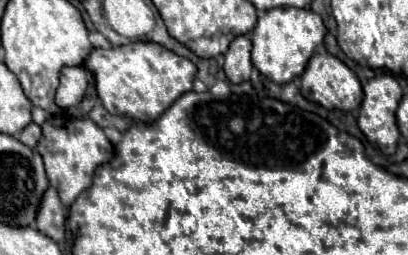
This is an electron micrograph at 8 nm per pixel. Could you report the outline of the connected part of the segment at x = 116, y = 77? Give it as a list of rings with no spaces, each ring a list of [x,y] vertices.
[[[127,43],[113,49],[93,49],[85,67],[95,77],[97,95],[111,115],[123,115],[137,123],[151,123],[183,93],[193,89],[197,67],[157,43]]]

